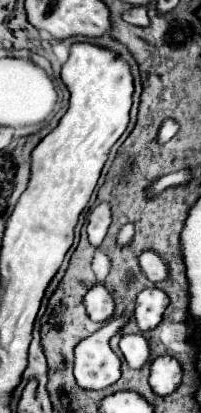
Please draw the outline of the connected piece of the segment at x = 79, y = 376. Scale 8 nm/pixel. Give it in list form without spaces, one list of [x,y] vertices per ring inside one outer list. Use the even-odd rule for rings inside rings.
[[[109,319],[97,333],[82,340],[75,349],[75,379],[83,389],[105,389],[121,377],[121,361],[109,349],[109,339],[127,319]]]

